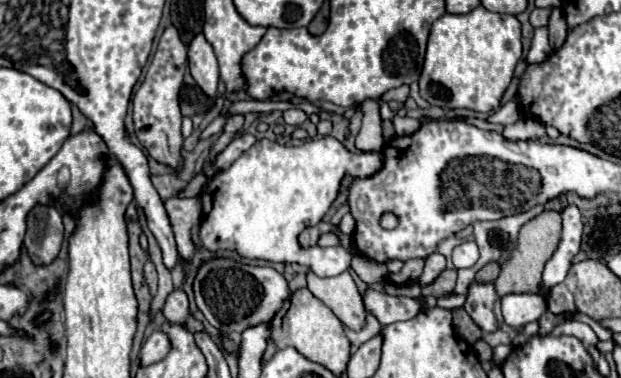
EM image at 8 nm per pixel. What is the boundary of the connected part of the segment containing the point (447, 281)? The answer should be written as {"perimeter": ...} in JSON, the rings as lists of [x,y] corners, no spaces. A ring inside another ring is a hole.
{"perimeter":[[[446,269],[442,271],[442,275],[428,287],[422,287],[422,295],[434,295],[434,297],[448,297],[452,295],[456,285],[456,271],[454,269]]]}

